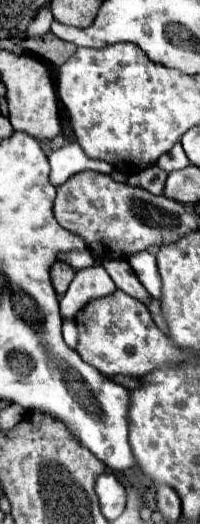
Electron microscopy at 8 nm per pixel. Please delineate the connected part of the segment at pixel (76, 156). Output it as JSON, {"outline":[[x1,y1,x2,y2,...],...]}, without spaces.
{"outline":[[76,141,52,151,48,159,50,159,50,183,54,187,60,187,62,183,66,183,68,177,82,171,98,171,98,173,112,171,110,163,86,157,82,147]]}

